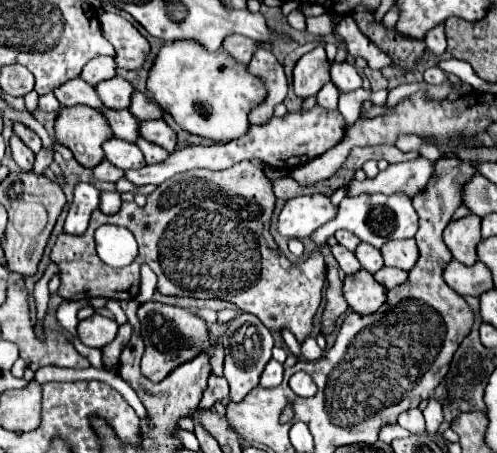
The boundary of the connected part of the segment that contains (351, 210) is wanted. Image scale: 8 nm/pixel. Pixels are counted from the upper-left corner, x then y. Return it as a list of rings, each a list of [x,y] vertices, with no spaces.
[[[403,192],[397,194],[359,194],[359,196],[347,196],[343,198],[343,202],[339,204],[339,216],[335,216],[335,220],[327,222],[327,226],[319,228],[319,232],[315,232],[311,238],[315,240],[317,246],[325,246],[327,238],[335,234],[335,230],[345,228],[349,232],[353,232],[359,240],[381,248],[385,242],[389,240],[405,240],[405,238],[413,238],[417,234],[419,228],[419,216],[411,204],[411,198]]]

